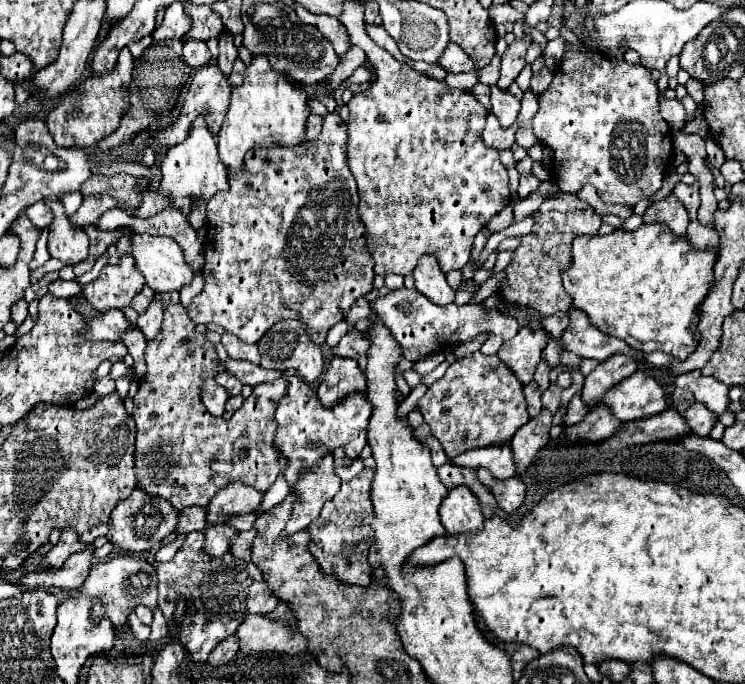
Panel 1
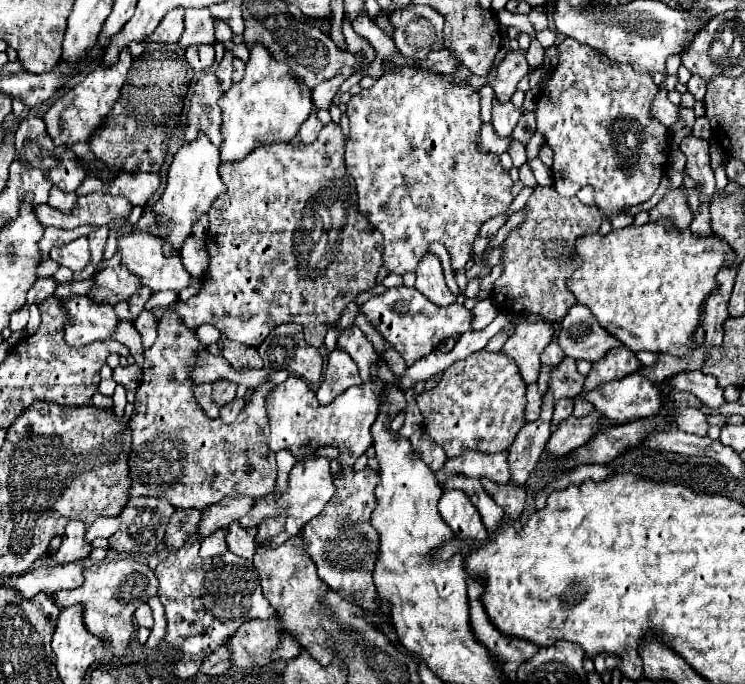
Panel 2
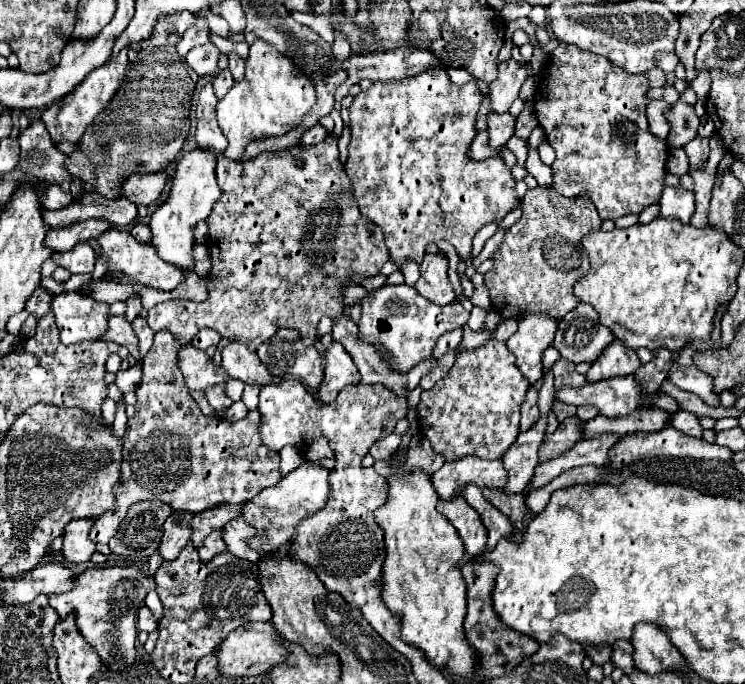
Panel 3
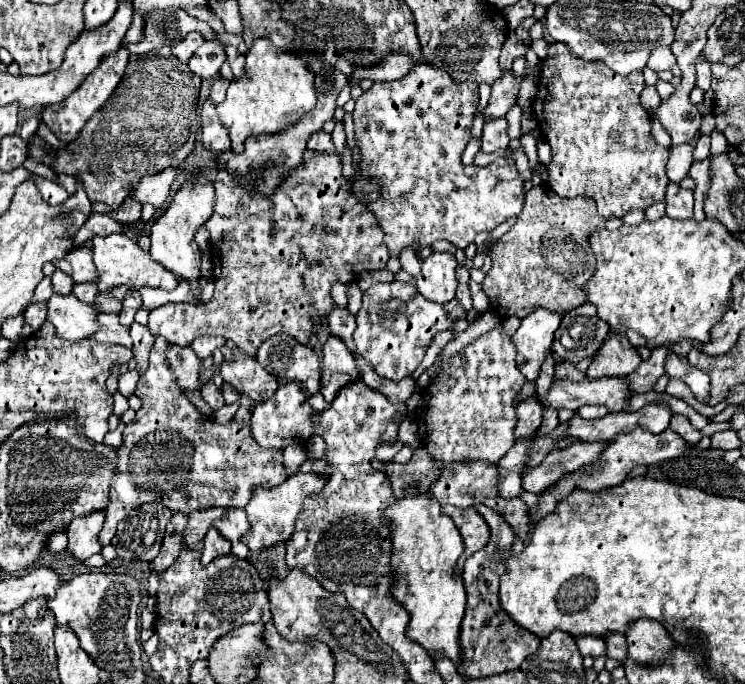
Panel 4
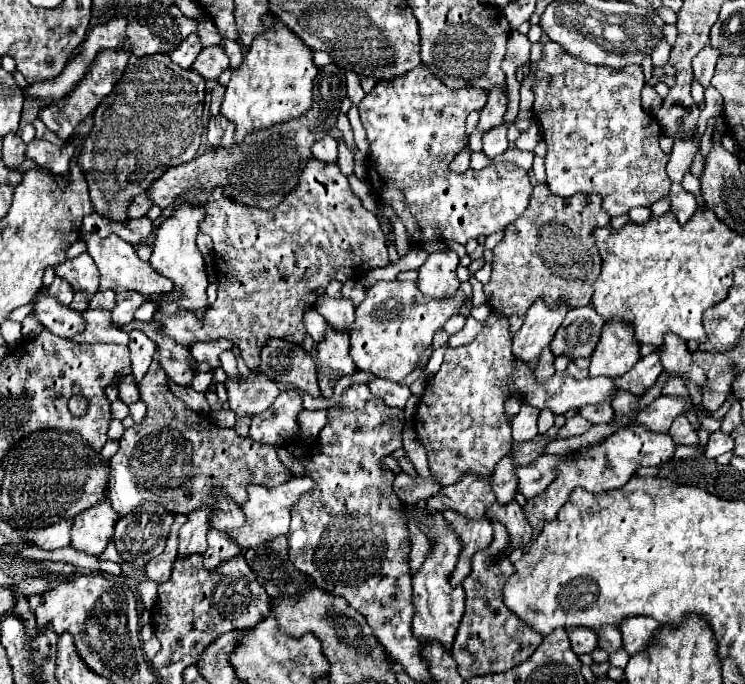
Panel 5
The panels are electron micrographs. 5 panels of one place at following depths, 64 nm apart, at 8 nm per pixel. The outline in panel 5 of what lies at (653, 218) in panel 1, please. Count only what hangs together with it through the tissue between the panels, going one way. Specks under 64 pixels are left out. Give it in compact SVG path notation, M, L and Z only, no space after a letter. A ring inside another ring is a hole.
M672 184L668 198L670 198L670 202L672 202L672 204L670 204L670 210L672 210L672 214L680 220L680 224L684 224L684 222L696 212L696 208L698 208L694 194L686 192L680 184Z

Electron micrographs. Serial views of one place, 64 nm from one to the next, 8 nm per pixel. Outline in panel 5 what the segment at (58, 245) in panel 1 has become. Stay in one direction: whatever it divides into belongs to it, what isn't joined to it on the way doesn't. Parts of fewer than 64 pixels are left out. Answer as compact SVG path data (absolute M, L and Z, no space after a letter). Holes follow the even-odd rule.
M88 252L76 258L68 258L62 264L56 264L54 270L56 276L68 280L74 290L86 290L88 296L94 296L94 292L98 290L98 268L96 264L92 264Z

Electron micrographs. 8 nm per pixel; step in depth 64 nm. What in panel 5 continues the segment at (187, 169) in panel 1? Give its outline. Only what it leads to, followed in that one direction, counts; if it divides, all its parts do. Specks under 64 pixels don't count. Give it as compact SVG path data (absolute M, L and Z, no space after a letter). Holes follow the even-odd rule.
M182 200L168 218L164 218L160 222L160 226L154 230L156 238L154 238L154 250L150 256L152 266L164 274L166 278L170 278L174 282L174 290L180 290L184 294L182 300L172 302L172 304L162 304L160 310L174 314L180 308L192 310L198 316L202 316L202 312L206 310L208 302L206 302L206 286L208 286L208 278L206 278L206 268L204 268L204 258L200 256L200 250L196 248L196 234L200 232L200 220L204 220L204 206L202 204L192 204L188 200Z

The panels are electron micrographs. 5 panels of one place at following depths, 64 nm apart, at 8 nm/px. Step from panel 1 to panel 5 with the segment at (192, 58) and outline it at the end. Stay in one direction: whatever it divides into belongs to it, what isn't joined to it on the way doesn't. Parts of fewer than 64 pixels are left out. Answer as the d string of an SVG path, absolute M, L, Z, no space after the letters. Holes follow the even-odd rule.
M206 46L200 50L198 60L192 64L192 70L204 76L206 80L214 80L222 70L228 68L228 56L220 46Z

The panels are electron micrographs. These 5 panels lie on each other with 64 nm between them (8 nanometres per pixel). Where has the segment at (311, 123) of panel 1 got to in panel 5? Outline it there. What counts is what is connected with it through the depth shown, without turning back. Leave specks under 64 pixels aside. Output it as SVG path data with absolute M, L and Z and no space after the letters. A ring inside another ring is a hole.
M324 136L312 144L312 154L322 162L336 162L336 140L332 136Z

